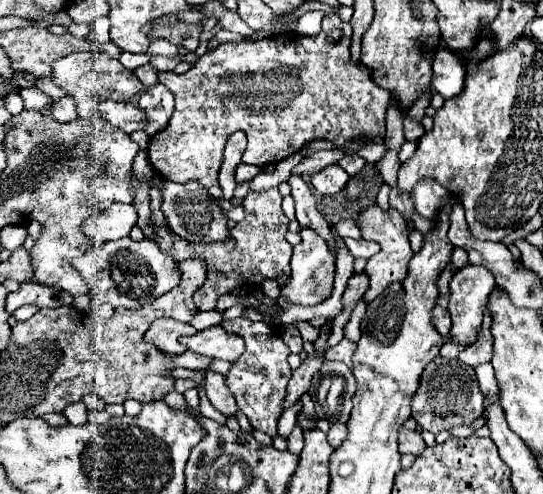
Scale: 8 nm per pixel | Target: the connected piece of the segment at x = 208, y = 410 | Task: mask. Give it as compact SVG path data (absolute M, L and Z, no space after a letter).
M198 389L200 397L200 411L201 414L207 418L210 418L221 425L226 425L227 418L210 403L208 400L205 390Z

